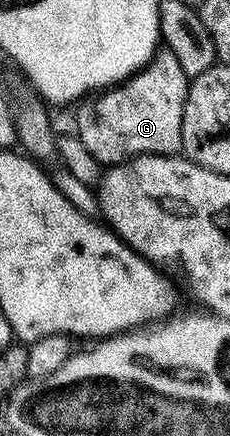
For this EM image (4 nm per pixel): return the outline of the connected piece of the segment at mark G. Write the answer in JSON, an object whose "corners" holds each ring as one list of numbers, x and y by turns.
{"corners":[[160,48,144,69,94,99,84,100,74,110,74,132,103,167,122,165,135,157,176,156,183,148,181,115,185,111,188,84,189,79,181,71,181,63,177,63,173,51]]}

